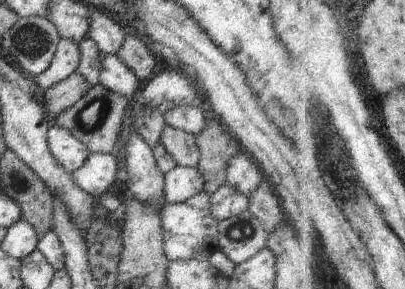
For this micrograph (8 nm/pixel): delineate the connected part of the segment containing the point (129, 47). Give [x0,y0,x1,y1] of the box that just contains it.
[118,35,154,82]

